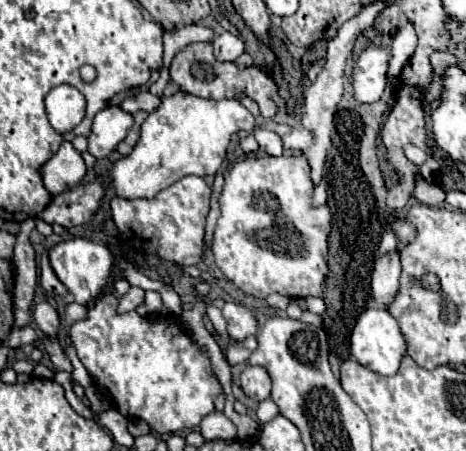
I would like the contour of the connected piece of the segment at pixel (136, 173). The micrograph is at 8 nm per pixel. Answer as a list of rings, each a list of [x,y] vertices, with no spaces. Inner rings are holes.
[[[184,91],[164,97],[160,107],[142,123],[134,151],[112,163],[112,189],[122,199],[152,199],[158,191],[186,175],[216,175],[226,157],[232,135],[242,129],[254,129],[254,123],[254,115],[242,107],[238,99],[212,101],[186,95]]]

